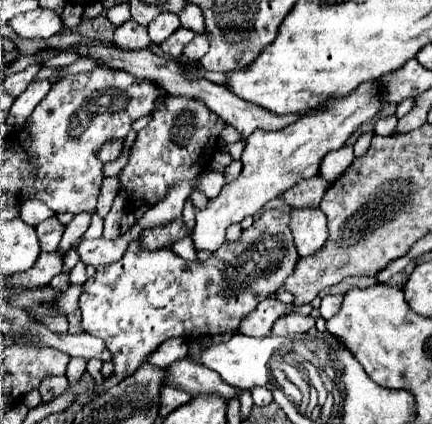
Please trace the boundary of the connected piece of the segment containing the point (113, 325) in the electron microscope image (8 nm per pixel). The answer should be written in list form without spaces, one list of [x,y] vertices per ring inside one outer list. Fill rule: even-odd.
[[[274,209],[266,211],[260,219],[252,223],[252,227],[244,229],[240,239],[234,243],[224,243],[218,251],[212,253],[206,261],[186,261],[176,255],[170,247],[162,247],[156,251],[148,251],[140,245],[140,241],[130,241],[124,257],[118,263],[98,267],[96,275],[82,285],[80,295],[80,311],[82,311],[82,327],[86,333],[100,337],[106,343],[106,349],[112,353],[114,373],[104,379],[100,391],[108,391],[118,385],[126,375],[132,375],[138,367],[142,367],[148,357],[168,339],[196,339],[216,333],[236,333],[242,319],[250,315],[256,305],[276,293],[286,277],[294,271],[298,261],[298,251],[292,241],[292,233],[288,229],[288,213]]]

